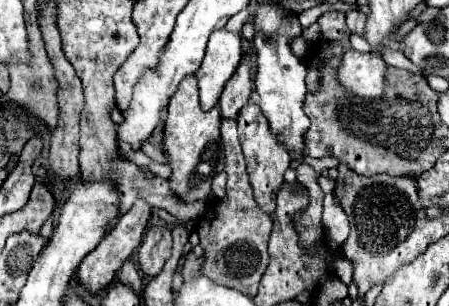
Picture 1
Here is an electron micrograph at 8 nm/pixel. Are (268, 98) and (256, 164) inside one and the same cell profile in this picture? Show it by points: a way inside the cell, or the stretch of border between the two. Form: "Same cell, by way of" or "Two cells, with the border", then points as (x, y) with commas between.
Two cells, with the border (254, 99), (256, 103), (259, 103), (261, 110), (264, 112), (267, 120), (269, 120), (270, 127), (284, 141), (293, 158)

